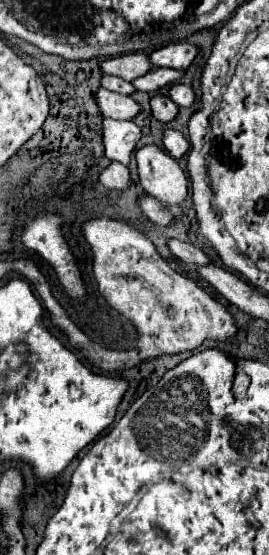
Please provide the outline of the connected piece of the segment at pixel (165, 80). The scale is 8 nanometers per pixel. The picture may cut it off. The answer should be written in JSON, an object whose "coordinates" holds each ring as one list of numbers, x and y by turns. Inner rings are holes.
{"coordinates":[[154,68,150,70,146,76,140,76,138,80,134,80,132,84,136,86,136,90,142,92,158,92,166,86,176,84,186,72,184,70,172,70,172,68]]}

